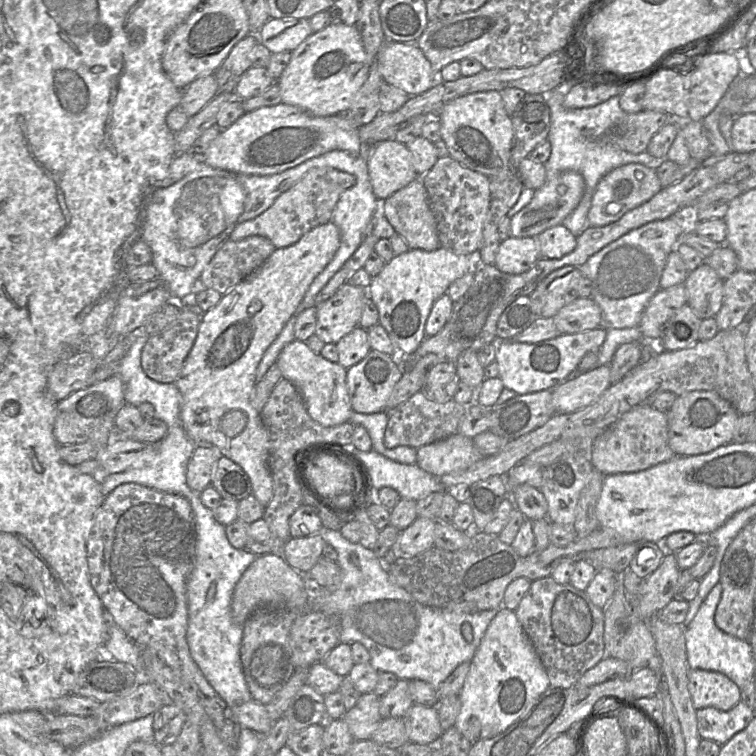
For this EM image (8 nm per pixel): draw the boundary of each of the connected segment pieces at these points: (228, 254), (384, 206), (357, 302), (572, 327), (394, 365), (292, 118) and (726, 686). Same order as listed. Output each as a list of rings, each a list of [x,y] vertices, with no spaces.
[[[249,236],[240,241],[227,240],[202,272],[199,287],[213,289],[223,295],[261,267],[275,250],[273,243],[262,236]]]
[[[420,177],[380,203],[380,209],[395,232],[406,241],[410,249],[434,251],[441,247],[437,223],[429,205],[427,191]]]
[[[346,282],[333,296],[315,305],[317,310],[315,335],[325,344],[336,344],[358,327],[366,290]]]
[[[578,297],[552,318],[560,335],[576,334],[600,327],[602,314],[594,300]]]
[[[371,349],[364,359],[347,369],[346,383],[353,411],[364,414],[385,411],[402,375],[396,356]]]
[[[280,103],[246,112],[231,126],[221,129],[206,151],[204,160],[214,168],[246,175],[268,176],[334,150],[359,156],[361,140],[358,130],[345,114],[316,117],[299,107]]]
[[[689,669],[688,690],[693,706],[696,710],[712,707],[720,711],[728,711],[741,701],[741,692],[739,687],[726,675],[720,672],[702,669]]]

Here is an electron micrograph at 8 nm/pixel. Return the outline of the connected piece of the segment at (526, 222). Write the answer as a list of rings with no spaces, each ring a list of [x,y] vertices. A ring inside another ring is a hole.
[[[573,170],[564,171],[554,178],[549,178],[543,186],[535,190],[530,203],[511,218],[511,237],[536,237],[563,220],[579,205],[585,191],[583,176]]]

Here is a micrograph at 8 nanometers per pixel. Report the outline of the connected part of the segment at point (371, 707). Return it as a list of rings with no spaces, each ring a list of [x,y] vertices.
[[[372,692],[362,694],[356,705],[344,713],[342,718],[355,741],[371,740],[382,721],[379,708],[380,697]]]

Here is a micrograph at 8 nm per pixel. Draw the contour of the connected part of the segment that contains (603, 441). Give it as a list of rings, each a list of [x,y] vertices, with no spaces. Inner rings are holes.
[[[640,405],[622,414],[595,439],[590,453],[593,468],[602,474],[633,473],[671,460],[675,454],[668,442],[667,411]]]

